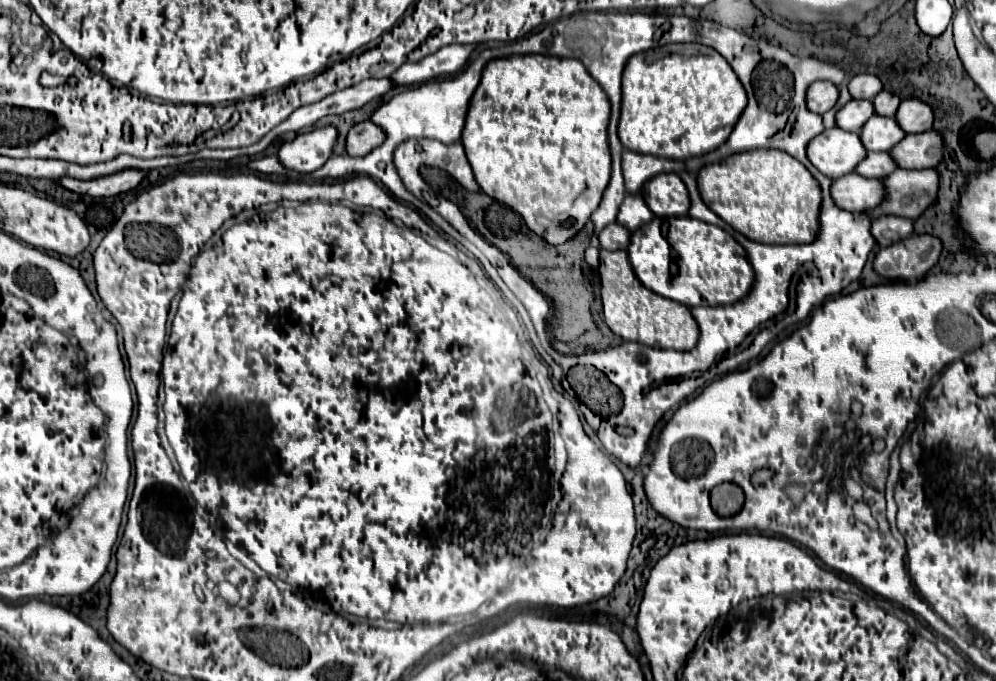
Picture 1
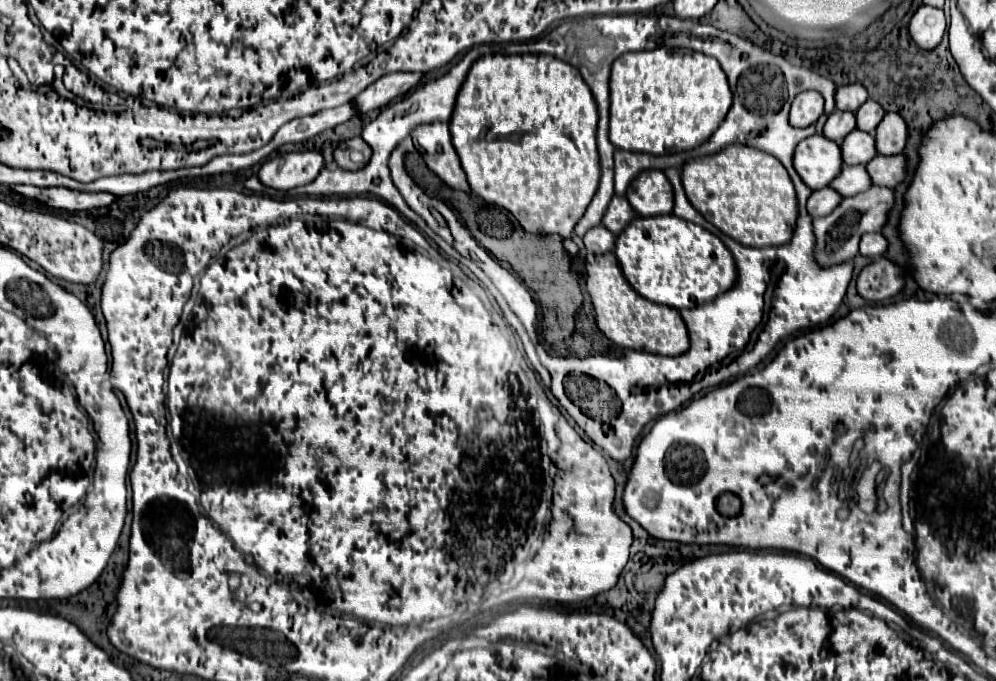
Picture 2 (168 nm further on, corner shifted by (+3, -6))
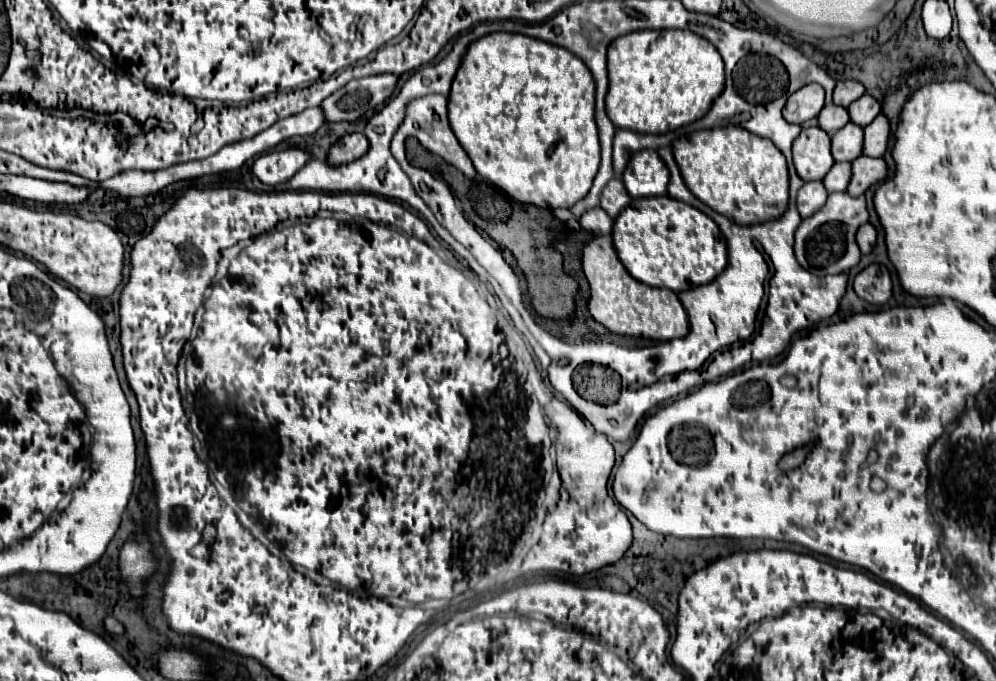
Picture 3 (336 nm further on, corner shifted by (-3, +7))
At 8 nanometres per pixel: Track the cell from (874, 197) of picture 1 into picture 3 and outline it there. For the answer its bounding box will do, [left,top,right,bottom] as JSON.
[797,180,827,218]

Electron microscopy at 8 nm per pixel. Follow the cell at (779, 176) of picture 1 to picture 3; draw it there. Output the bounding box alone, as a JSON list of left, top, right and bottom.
[673,128,789,226]

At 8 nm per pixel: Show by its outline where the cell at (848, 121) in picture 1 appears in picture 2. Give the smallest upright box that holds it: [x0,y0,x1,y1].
[823,111,855,143]

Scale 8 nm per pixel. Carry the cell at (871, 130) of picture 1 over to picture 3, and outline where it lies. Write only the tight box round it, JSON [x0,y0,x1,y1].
[831,122,863,162]

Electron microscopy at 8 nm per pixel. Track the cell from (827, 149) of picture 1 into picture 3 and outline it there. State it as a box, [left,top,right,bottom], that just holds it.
[793,126,835,182]

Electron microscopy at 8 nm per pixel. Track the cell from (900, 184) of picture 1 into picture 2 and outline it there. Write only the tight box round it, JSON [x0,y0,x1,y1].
[813,187,893,267]

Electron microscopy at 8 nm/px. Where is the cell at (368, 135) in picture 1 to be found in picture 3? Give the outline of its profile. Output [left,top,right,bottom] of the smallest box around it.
[329,134,369,164]

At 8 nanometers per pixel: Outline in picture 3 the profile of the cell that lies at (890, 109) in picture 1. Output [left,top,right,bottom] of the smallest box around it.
[849,94,881,126]

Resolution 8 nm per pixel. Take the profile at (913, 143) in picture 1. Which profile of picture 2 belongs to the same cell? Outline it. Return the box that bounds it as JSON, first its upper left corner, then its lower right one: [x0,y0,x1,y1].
[865,155,905,189]

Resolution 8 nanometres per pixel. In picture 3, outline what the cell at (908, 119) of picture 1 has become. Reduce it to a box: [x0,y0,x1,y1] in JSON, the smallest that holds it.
[863,114,891,156]

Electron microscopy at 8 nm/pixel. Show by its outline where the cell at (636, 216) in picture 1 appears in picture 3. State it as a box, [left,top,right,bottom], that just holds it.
[601,178,631,218]

